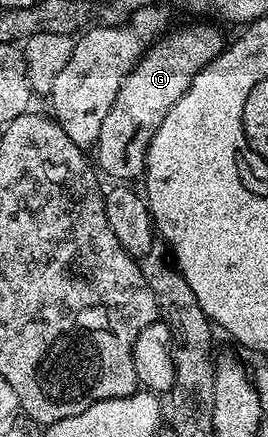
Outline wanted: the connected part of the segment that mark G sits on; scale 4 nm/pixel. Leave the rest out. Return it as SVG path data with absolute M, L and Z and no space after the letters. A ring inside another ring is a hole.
M216 24L213 25L189 25L182 33L170 32L169 38L154 41L141 54L135 68L123 79L95 142L95 165L104 176L106 173L114 177L114 182L129 183L132 177L140 178L144 174L145 152L155 131L159 131L163 119L167 119L167 111L185 94L193 77L227 47L224 35L216 29Z

